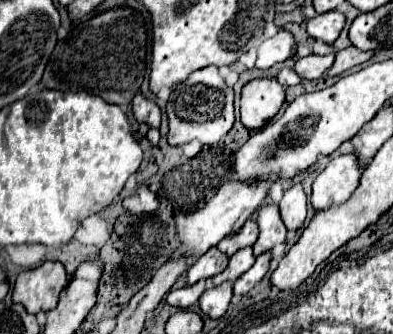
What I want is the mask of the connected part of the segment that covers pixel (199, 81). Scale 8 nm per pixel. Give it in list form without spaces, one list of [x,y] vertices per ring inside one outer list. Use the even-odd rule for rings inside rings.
[[[216,66],[202,68],[194,74],[190,74],[182,84],[174,86],[166,112],[170,120],[170,132],[168,132],[168,144],[180,146],[188,144],[192,140],[200,140],[206,146],[212,146],[220,142],[228,130],[234,124],[234,92],[226,86]]]

